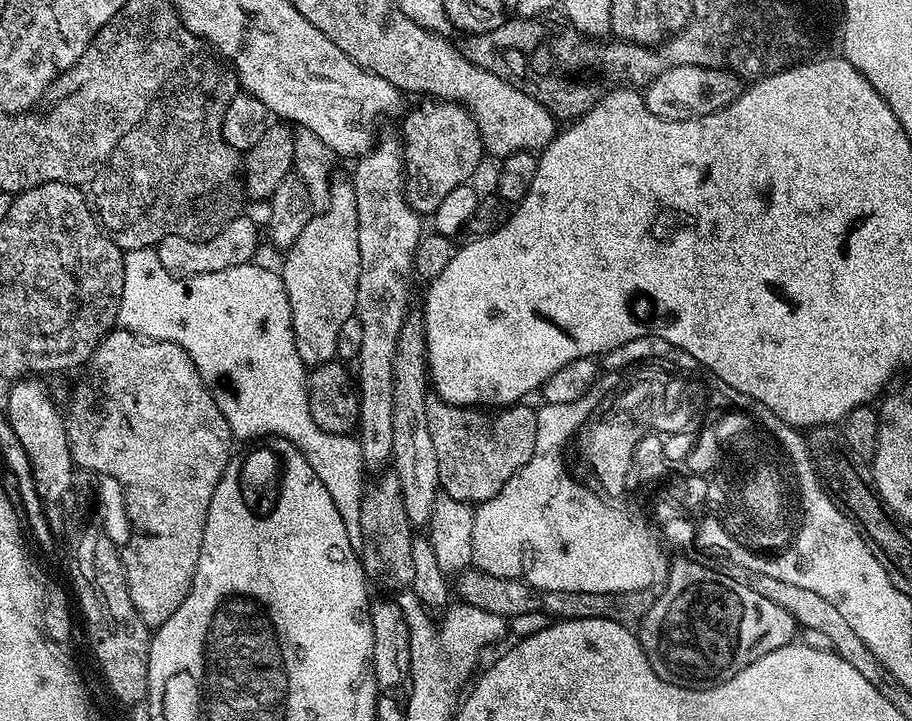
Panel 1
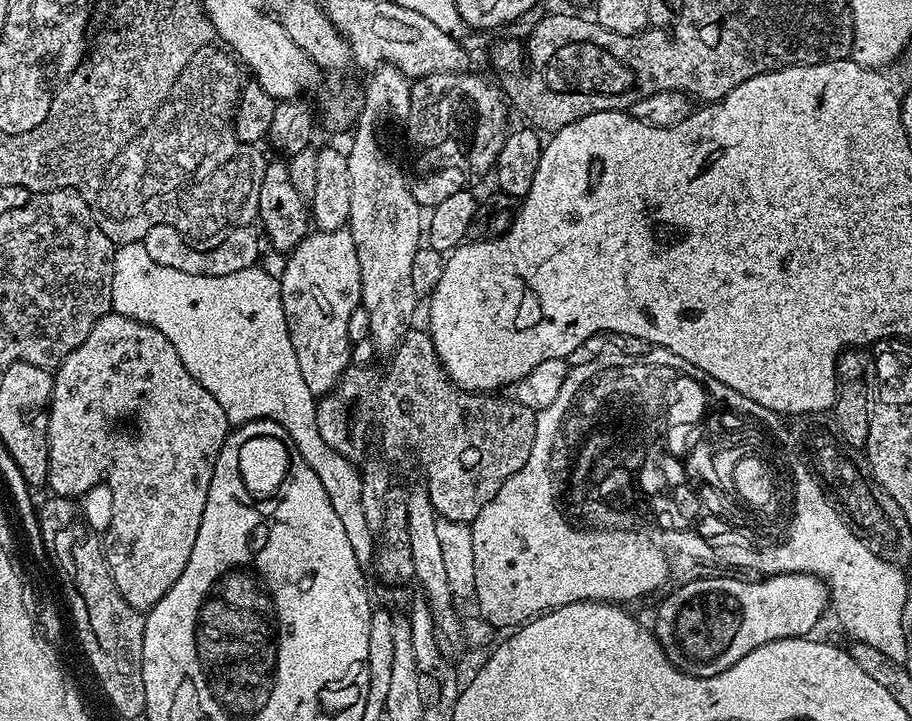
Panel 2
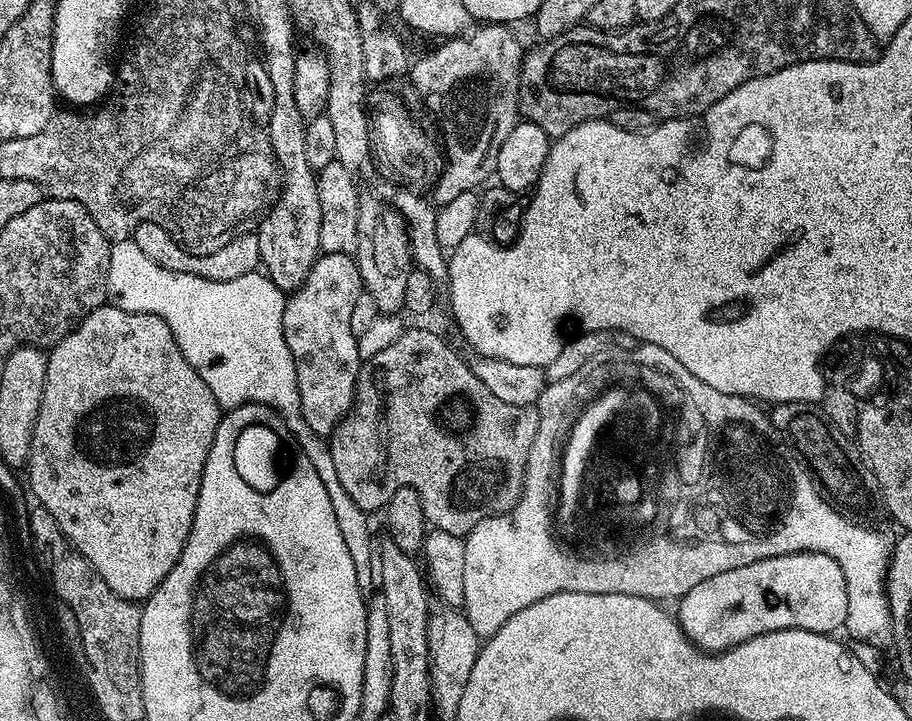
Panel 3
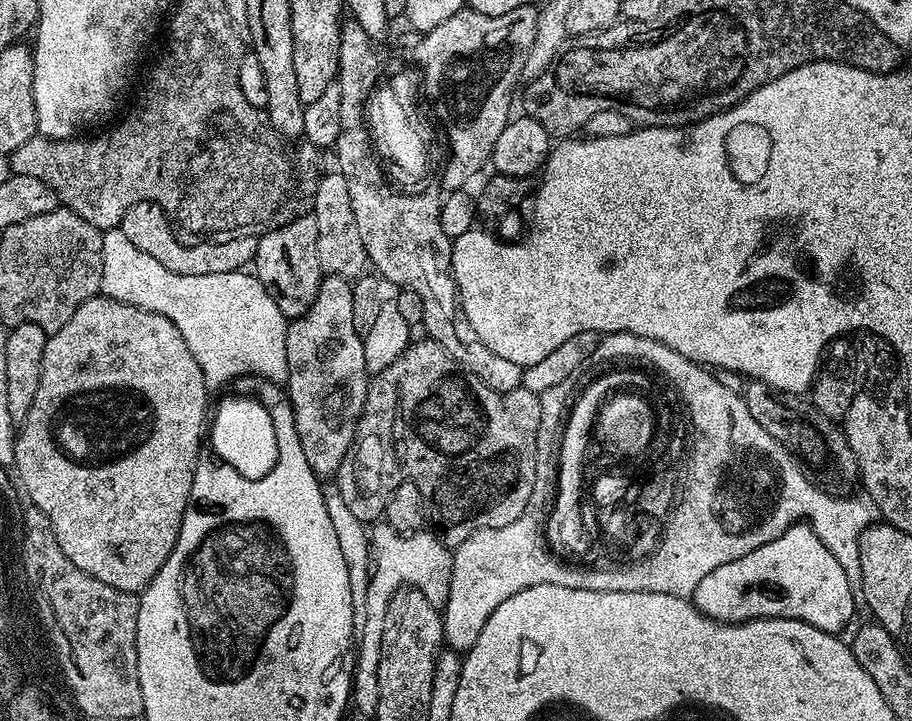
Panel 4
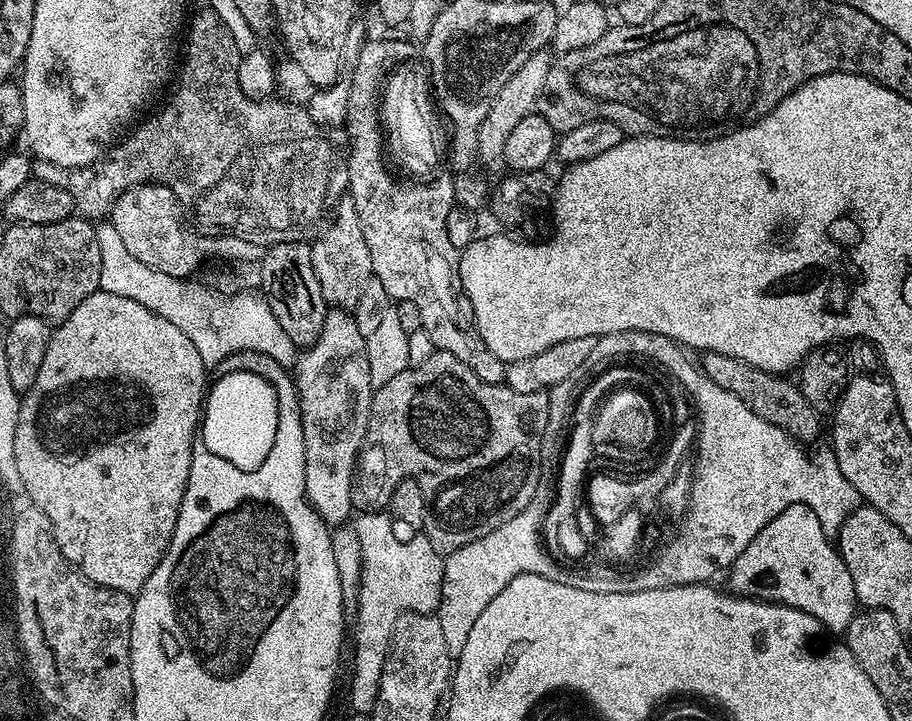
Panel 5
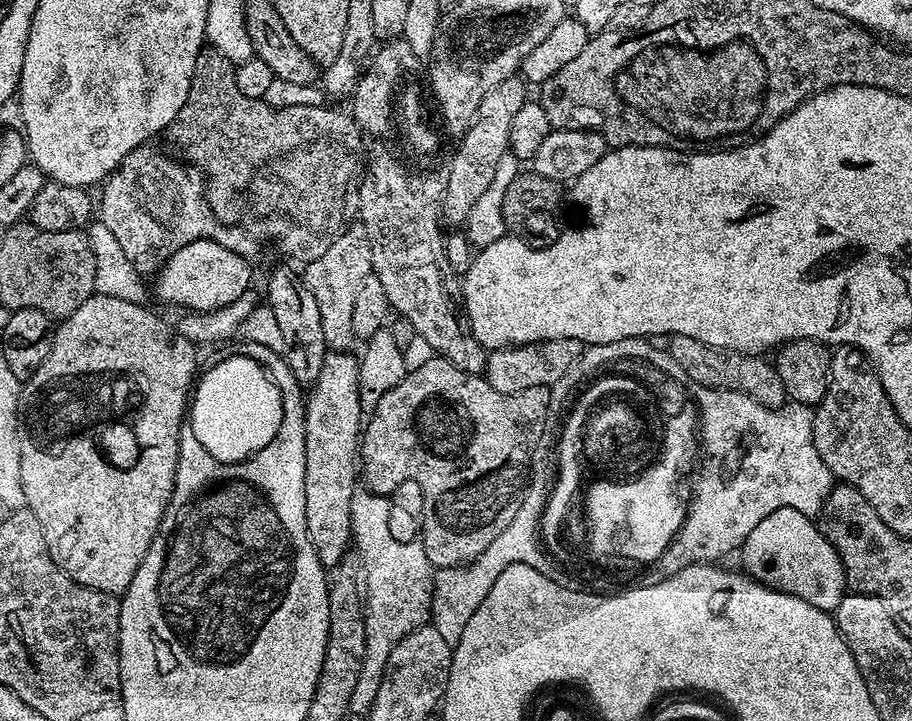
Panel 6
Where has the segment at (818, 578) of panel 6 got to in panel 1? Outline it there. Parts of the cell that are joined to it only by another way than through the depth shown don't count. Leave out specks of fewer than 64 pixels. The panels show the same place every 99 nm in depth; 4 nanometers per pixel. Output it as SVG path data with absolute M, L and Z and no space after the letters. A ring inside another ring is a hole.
M677 562L675 566L671 588L665 592L660 604L652 609L648 620L643 619L638 627L640 646L658 678L685 686L721 684L723 680L734 678L738 670L746 670L750 662L758 662L758 658L797 639L798 625L795 618L782 606L756 594L750 586L742 586L726 578L720 570L693 567L693 564L685 562Z

